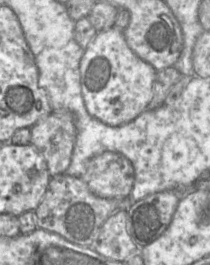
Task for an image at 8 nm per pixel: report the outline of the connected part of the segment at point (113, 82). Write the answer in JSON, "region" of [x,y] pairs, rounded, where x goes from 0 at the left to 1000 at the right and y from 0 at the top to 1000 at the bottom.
{"region":[[[529,106],[471,121],[405,181],[381,230],[386,347],[419,426],[524,475],[638,453],[724,377],[743,272],[619,185],[586,117]]]}

